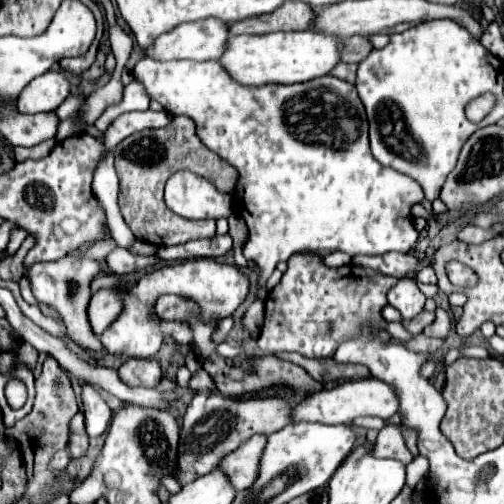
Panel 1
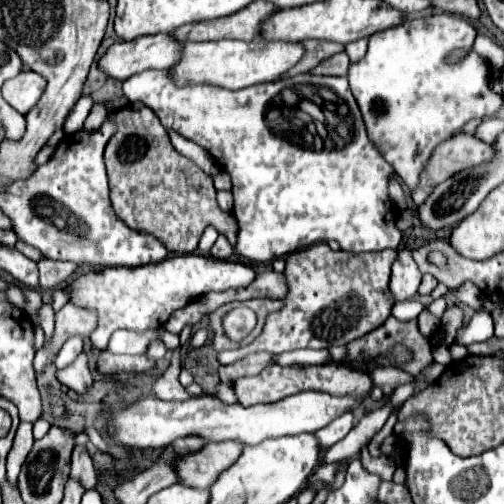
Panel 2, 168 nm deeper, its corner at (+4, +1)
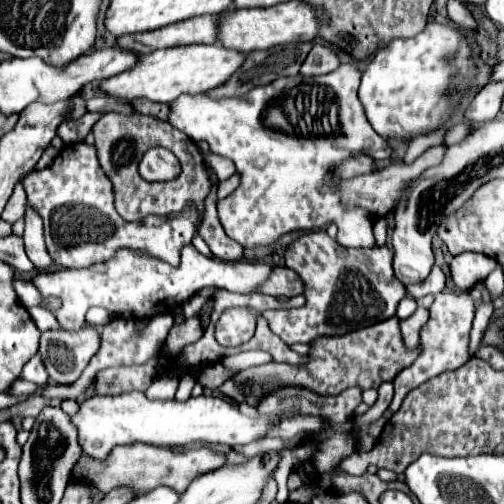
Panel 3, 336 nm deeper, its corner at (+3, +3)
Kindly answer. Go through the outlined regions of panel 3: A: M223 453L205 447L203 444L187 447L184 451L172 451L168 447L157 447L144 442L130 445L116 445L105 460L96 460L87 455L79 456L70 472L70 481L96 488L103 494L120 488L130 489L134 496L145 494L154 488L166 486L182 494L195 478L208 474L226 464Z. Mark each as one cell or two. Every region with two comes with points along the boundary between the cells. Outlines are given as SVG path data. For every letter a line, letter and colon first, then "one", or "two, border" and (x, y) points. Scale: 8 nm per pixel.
A: one

